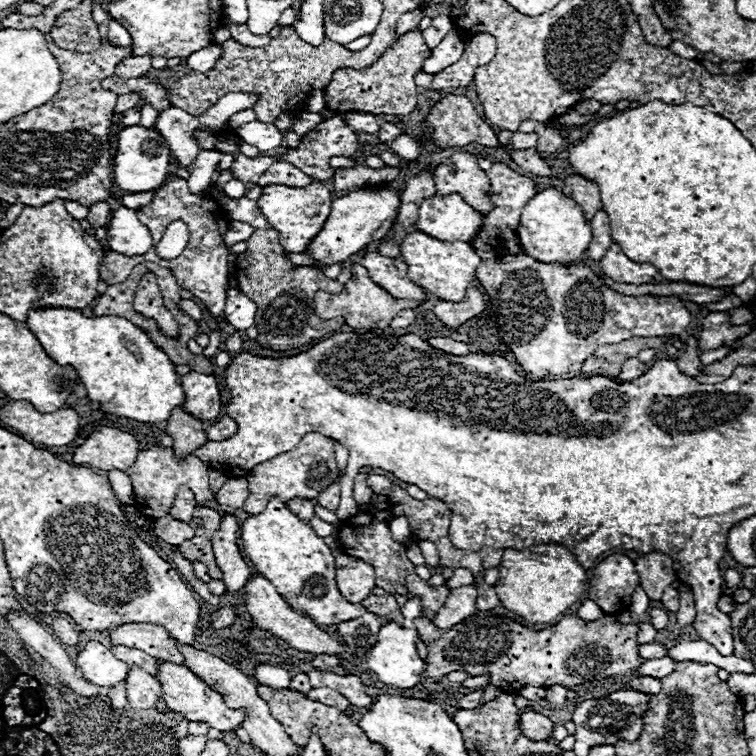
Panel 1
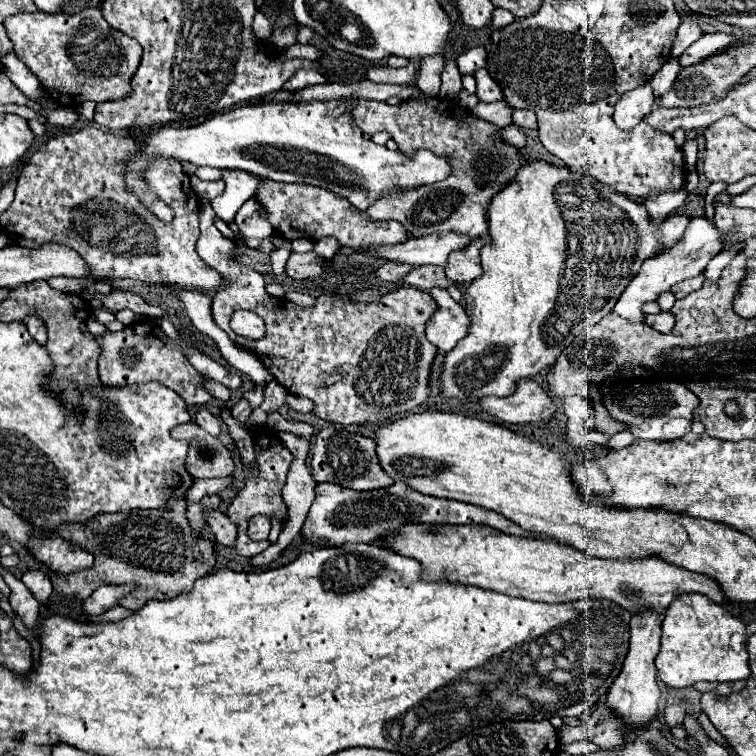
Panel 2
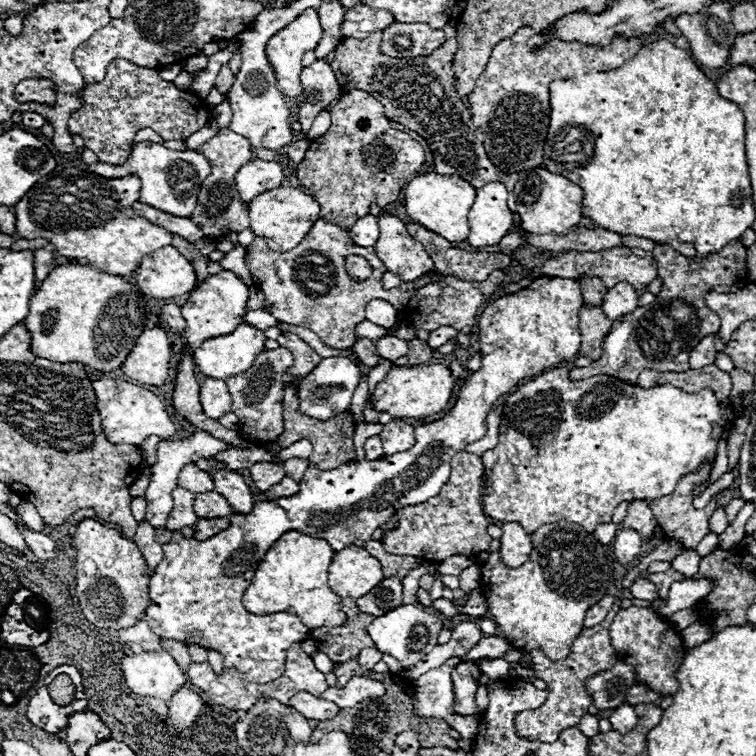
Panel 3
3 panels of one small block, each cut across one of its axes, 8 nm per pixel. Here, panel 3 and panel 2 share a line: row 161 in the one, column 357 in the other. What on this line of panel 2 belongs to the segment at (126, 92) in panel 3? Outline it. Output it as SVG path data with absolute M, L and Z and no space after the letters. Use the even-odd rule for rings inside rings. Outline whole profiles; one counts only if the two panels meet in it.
M412 98L398 106L390 106L386 102L356 100L350 114L364 134L388 132L402 154L414 156L416 150L426 148L436 156L448 158L452 172L446 180L402 192L396 192L394 188L386 190L382 198L370 206L370 216L374 220L398 220L414 238L434 234L438 230L458 230L460 234L474 238L486 234L486 212L490 200L502 188L506 188L506 184L510 184L510 180L514 180L518 170L526 164L522 150L506 144L500 138L500 126L474 116L470 110L462 108L456 100L450 98Z

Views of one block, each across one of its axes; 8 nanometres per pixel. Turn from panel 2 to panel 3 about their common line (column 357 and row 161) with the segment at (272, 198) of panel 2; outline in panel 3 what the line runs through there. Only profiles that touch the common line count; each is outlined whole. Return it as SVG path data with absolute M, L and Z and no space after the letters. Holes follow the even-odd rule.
M220 130L214 138L210 138L208 142L204 142L202 146L196 148L200 154L204 154L204 158L210 162L210 174L204 180L204 184L200 186L198 192L198 202L196 202L196 210L190 216L190 220L194 224L200 226L200 230L204 232L206 238L218 240L218 238L226 238L232 232L242 232L246 228L250 228L250 220L248 220L248 206L240 200L238 190L234 186L234 176L236 172L250 160L254 160L254 152L252 146L248 144L248 140L244 140L242 136L234 134L232 130Z

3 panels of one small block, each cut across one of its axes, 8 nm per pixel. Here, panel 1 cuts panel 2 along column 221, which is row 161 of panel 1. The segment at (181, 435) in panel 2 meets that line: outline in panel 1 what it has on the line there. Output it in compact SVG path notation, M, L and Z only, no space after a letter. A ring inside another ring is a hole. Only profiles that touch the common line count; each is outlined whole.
M454 152L434 172L436 192L454 194L458 192L478 212L490 212L492 202L488 200L490 180L478 166L478 158L466 152Z

